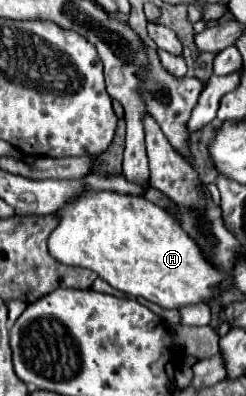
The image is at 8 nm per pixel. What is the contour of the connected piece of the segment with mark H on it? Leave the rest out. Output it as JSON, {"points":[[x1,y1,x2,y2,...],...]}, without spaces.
{"points":[[89,192,89,194,81,194,81,196,77,196,77,200,73,200,73,204,67,204,65,208,61,208,59,210,59,214,61,214,61,224,51,232,51,236,49,236,49,252,51,252,51,256,55,256,59,262,63,262,63,264,69,264,69,266,81,266,81,268,89,268,89,270,93,270,93,272,97,272,99,274,99,278,103,278,107,284,111,284,115,290,121,290,121,292,125,292,125,294,129,294,129,296,133,296,133,298,145,298,145,300,149,300,149,302,153,302,153,304,157,304,157,306,161,306,161,308,175,308,175,310,179,310,179,308,183,308,183,306,193,306,193,304,209,304,209,302,213,302,213,300,217,300,219,298,219,286,225,282,225,272,221,272,211,260,207,260,205,258,205,254,201,252,201,248,195,244,195,240,193,238,189,238,189,234,185,232,185,230,181,230,181,224,167,212,167,210,163,210,163,208,159,208,159,206,155,206,153,202,149,202,147,198,143,198,143,196,121,196,121,194,111,194,111,192]]}

